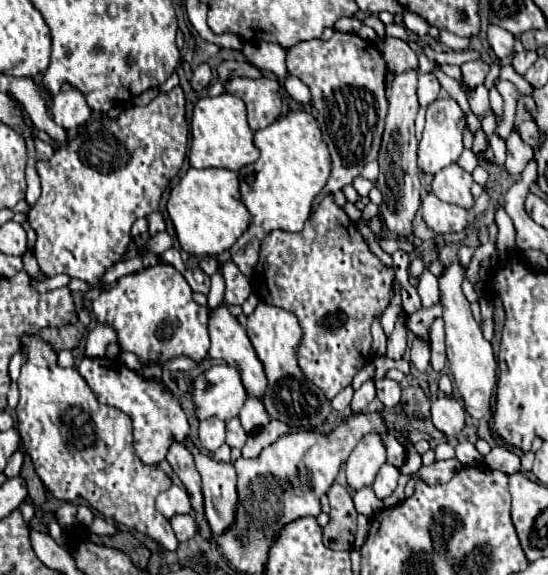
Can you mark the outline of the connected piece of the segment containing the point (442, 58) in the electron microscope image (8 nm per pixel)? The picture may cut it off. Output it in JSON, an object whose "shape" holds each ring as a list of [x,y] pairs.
{"shape":[[[424,46],[423,51],[430,59],[434,60],[439,65],[451,64],[461,66],[465,62],[481,58],[480,54],[473,49],[460,52],[448,51],[439,53],[429,46]]]}

